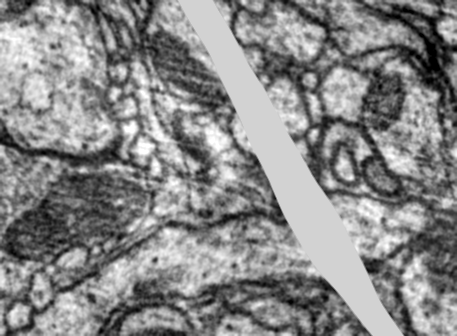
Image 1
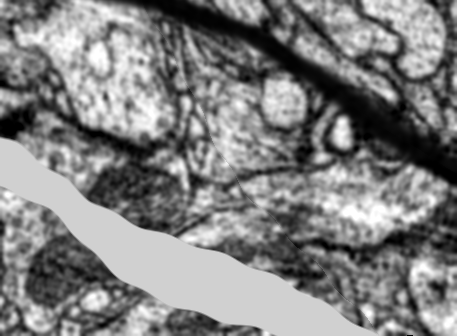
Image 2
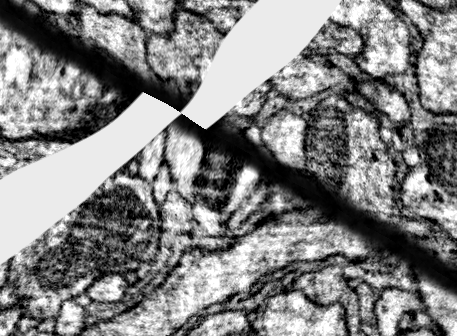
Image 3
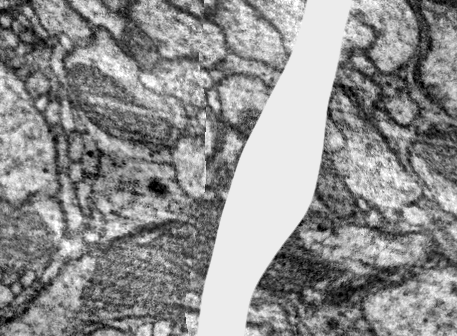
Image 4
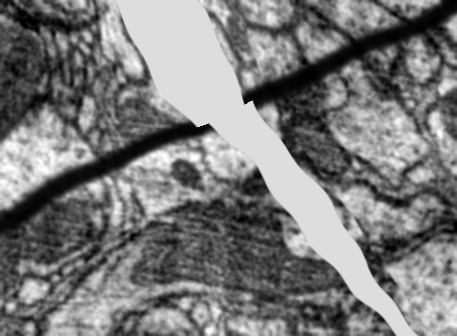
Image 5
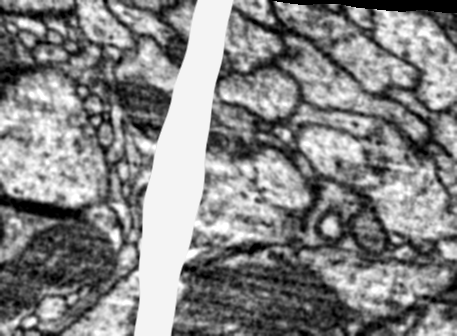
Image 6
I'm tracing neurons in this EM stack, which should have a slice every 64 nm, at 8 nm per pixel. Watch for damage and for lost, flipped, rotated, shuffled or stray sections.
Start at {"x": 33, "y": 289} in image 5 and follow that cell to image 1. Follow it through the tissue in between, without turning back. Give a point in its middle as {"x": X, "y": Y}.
{"x": 75, "y": 259}

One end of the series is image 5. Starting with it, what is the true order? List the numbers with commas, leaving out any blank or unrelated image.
5, 4, 6, 2, 1, 3

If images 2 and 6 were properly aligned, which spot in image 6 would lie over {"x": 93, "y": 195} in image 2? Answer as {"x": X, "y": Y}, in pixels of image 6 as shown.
{"x": 31, "y": 248}

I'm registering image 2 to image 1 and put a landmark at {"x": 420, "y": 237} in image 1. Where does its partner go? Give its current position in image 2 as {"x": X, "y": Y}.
{"x": 420, "y": 216}

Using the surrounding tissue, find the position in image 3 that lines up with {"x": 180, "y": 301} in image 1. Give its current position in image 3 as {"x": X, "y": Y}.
{"x": 233, "y": 301}

